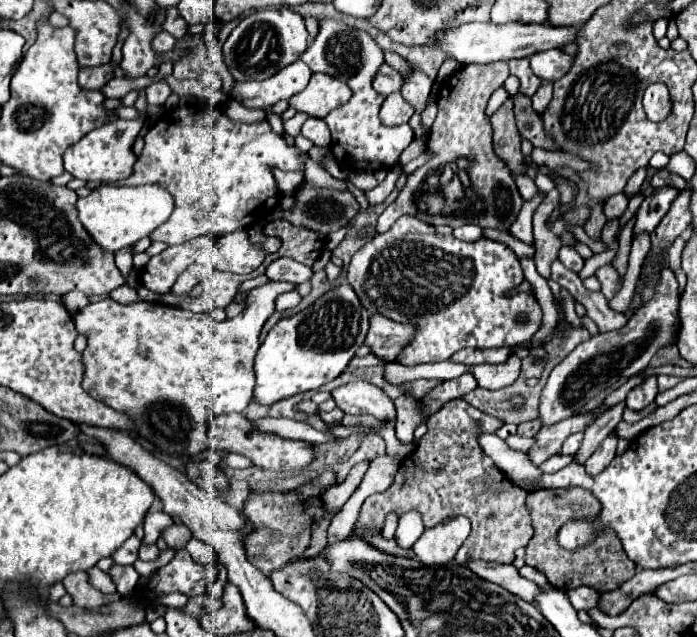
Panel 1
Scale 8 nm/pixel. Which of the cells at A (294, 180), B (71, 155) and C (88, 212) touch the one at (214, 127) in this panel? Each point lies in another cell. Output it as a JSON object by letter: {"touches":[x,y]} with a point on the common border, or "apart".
{"A":{"touches":[282,170]},"B":{"touches":[131,172]},"C":{"touches":[161,187]}}

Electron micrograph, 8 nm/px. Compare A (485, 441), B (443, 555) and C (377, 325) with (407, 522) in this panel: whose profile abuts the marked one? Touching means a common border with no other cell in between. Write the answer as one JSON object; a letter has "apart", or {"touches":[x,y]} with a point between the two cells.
{"A":"apart","B":{"touches":[417,538]},"C":"apart"}

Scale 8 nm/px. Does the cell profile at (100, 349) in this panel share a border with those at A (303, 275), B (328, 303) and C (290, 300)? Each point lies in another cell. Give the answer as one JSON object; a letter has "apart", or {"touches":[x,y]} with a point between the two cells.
{"A":{"touches":[284,280]},"B":{"touches":[253,372]},"C":{"touches":[279,294]}}

